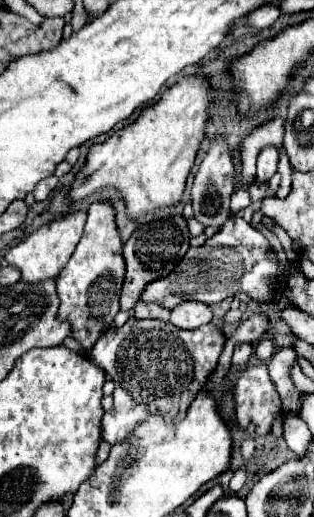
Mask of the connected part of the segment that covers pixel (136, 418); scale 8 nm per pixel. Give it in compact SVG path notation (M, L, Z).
M129 317L123 327L107 329L103 339L99 337L89 351L89 359L105 369L115 383L115 407L103 417L103 439L111 445L123 443L123 439L153 413L163 415L167 423L179 423L187 407L195 401L201 385L205 385L207 377L215 371L225 341L225 333L211 323L195 331L183 331L169 321Z

